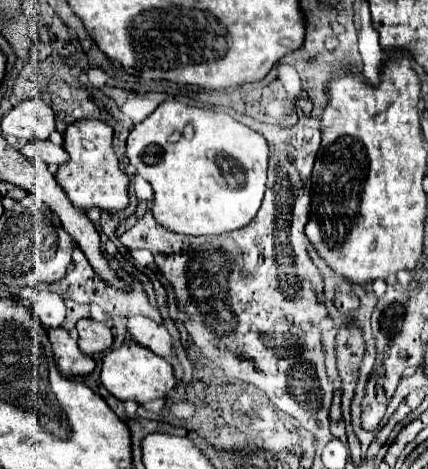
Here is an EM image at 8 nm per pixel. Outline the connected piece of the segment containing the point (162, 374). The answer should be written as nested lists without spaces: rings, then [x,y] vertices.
[[[124,342],[120,348],[110,350],[104,356],[104,364],[102,364],[102,384],[106,386],[106,390],[116,396],[118,400],[134,400],[138,404],[144,402],[152,402],[158,398],[166,398],[170,394],[170,390],[176,386],[174,374],[172,374],[172,366],[156,356],[152,350],[136,344],[136,342]]]

